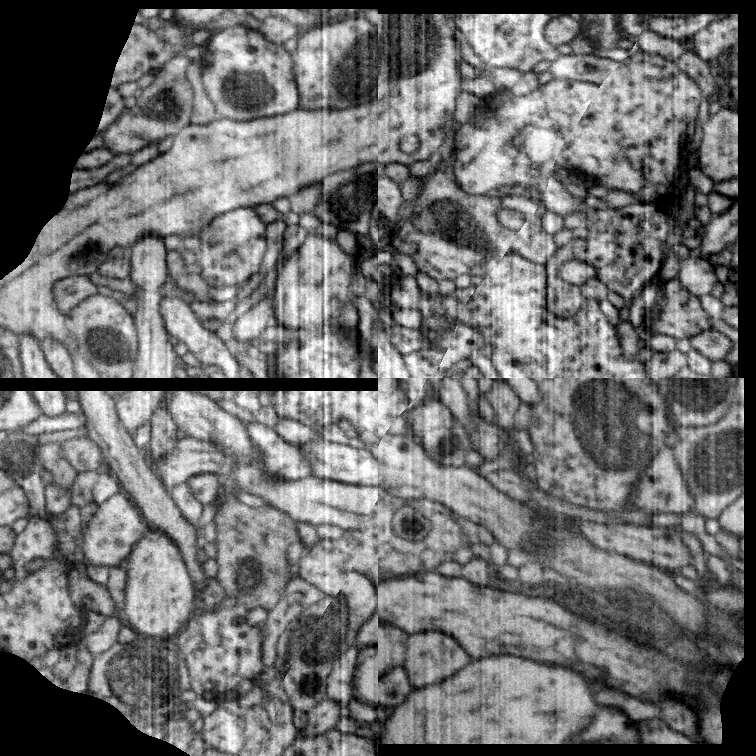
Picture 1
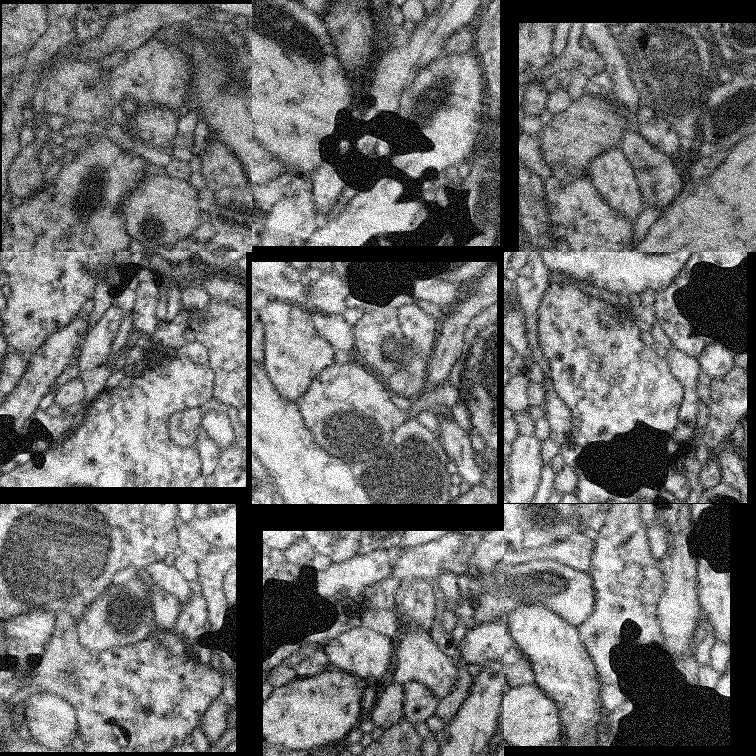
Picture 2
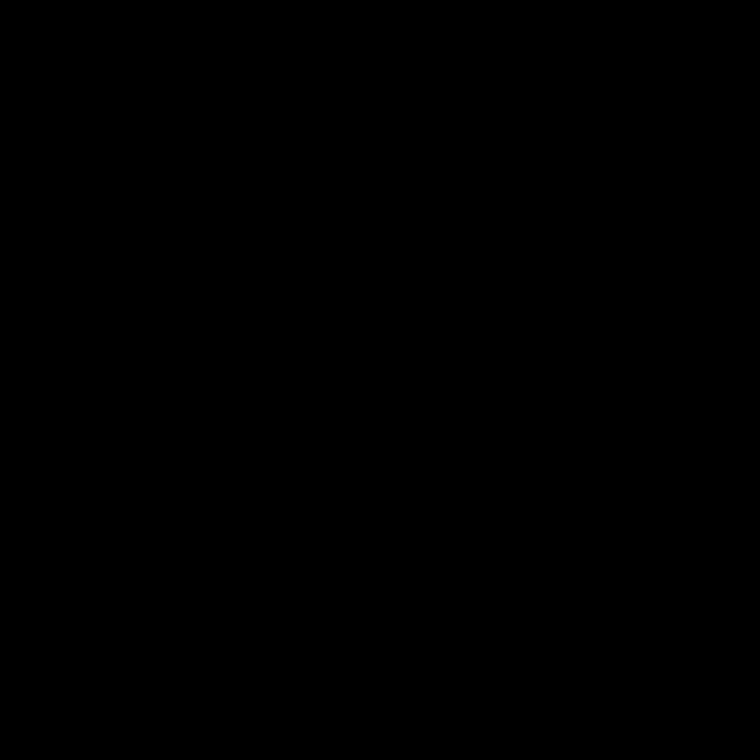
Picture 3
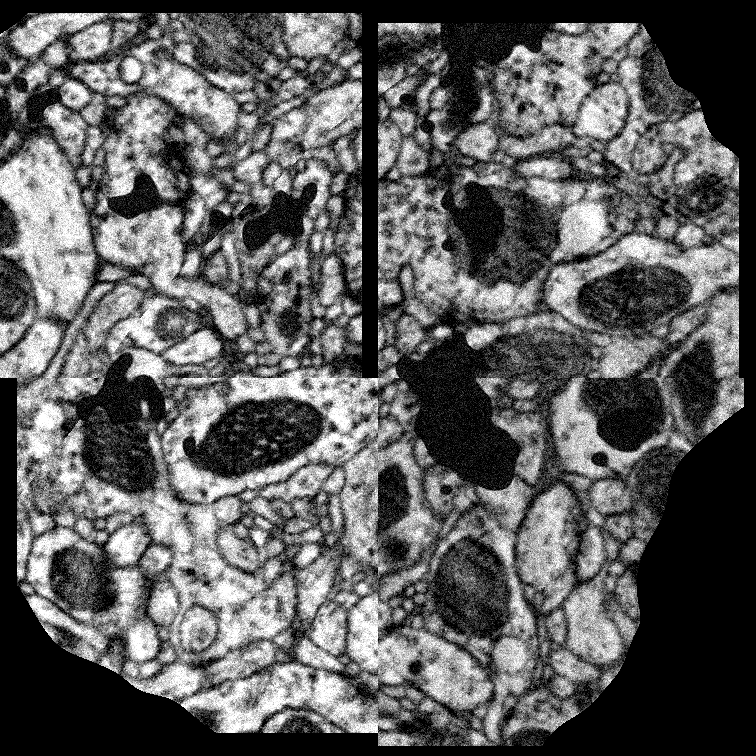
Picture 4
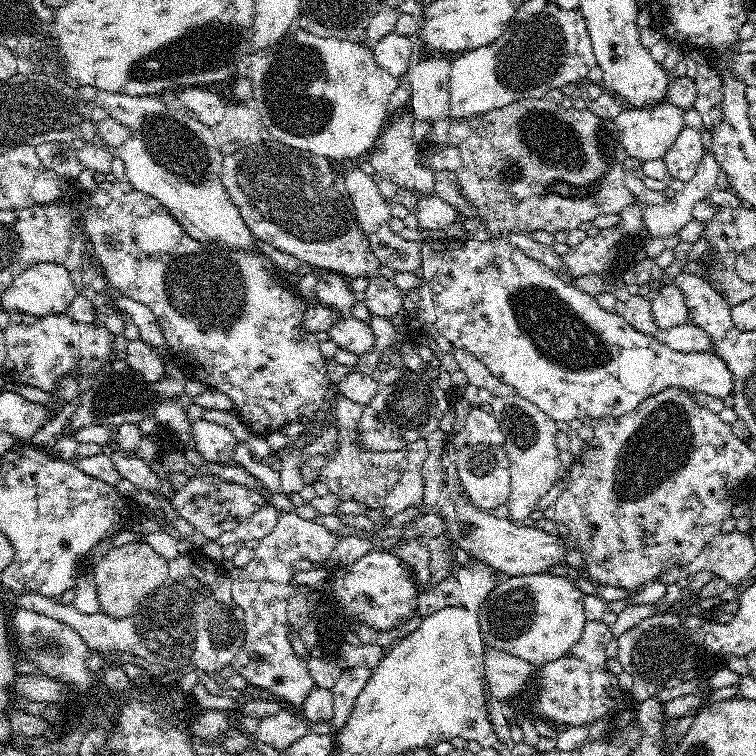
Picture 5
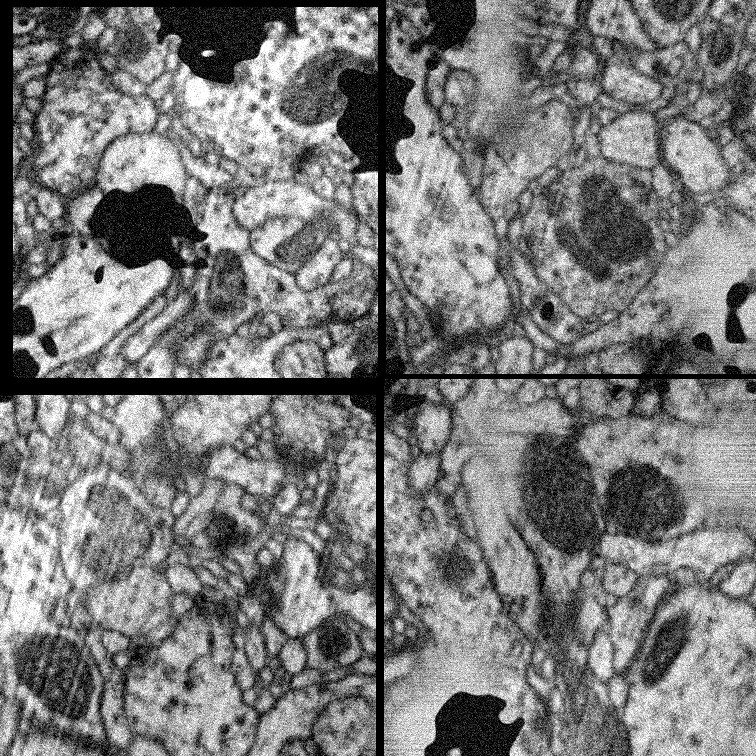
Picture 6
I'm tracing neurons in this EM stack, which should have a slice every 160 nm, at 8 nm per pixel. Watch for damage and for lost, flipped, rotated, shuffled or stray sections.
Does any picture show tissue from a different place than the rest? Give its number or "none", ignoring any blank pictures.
none

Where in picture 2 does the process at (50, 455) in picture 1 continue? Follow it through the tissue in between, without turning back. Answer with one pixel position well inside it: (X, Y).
(452, 554)

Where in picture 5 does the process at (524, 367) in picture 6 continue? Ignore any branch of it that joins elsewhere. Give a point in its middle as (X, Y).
(431, 215)

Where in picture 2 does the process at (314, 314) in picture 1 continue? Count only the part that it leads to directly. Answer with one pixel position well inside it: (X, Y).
(164, 210)

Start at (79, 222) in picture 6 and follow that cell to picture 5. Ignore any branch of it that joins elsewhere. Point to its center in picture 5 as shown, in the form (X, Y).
(505, 674)

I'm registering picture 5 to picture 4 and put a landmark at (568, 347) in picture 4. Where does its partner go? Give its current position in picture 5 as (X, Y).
(256, 174)

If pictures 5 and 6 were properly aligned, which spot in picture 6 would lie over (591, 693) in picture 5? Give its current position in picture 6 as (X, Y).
(82, 108)

